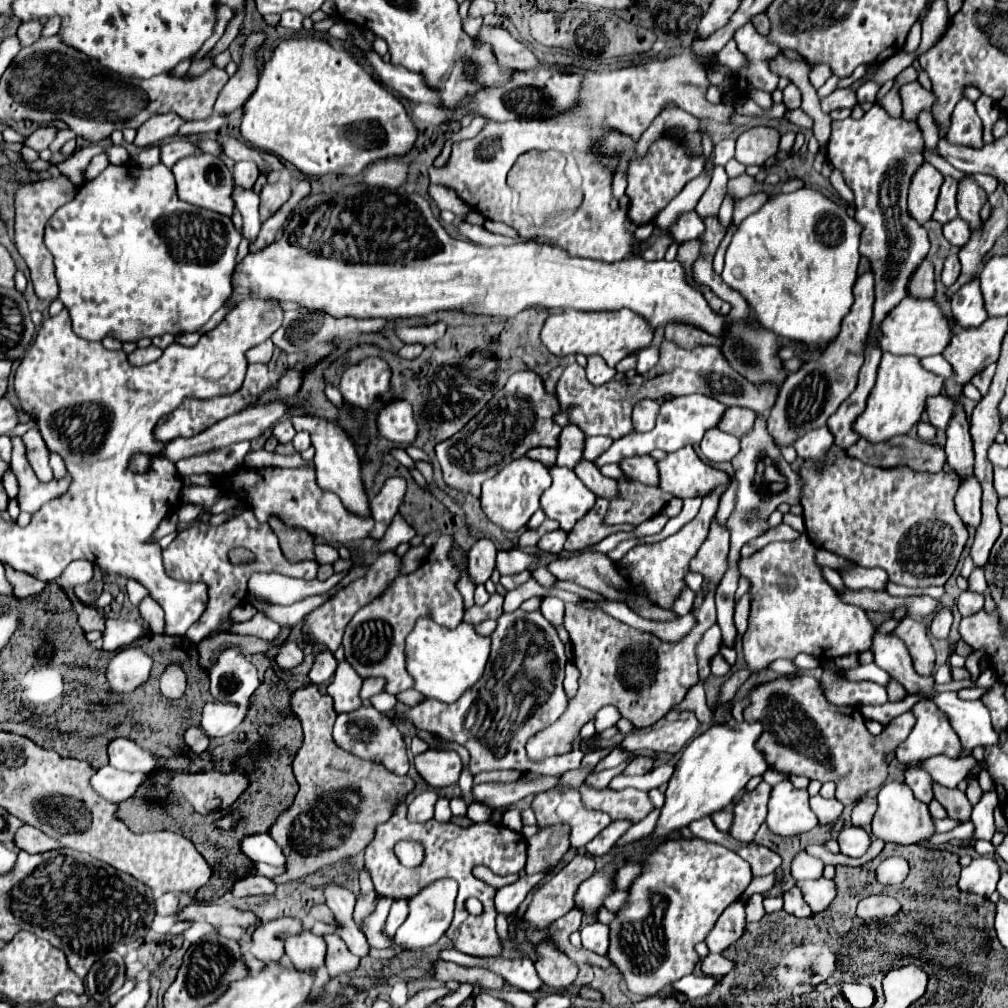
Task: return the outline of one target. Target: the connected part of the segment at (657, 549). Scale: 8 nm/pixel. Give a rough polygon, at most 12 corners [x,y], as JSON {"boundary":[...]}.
{"boundary":[[718,511],[698,515],[658,543],[632,547],[614,569],[654,605],[672,609]]}

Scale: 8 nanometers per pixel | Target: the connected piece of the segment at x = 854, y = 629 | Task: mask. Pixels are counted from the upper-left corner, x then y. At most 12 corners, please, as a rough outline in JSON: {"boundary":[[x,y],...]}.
{"boundary":[[802,533],[738,561],[750,583],[750,671],[864,653],[842,603]]}

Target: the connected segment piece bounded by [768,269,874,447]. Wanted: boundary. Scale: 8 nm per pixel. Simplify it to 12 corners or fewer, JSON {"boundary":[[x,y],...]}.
{"boundary":[[874,271],[824,355],[790,373],[768,417],[776,445],[826,425],[858,385]]}

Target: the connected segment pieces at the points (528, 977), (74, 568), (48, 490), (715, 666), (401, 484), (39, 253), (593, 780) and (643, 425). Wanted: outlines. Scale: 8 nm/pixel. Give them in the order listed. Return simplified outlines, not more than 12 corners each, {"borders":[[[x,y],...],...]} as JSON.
{"borders":[[[446,949],[440,959],[484,967],[524,991],[538,991],[542,979],[528,957],[470,957]],[[78,559],[64,569],[60,587],[84,585],[92,579],[94,565]],[[12,437],[12,471],[18,503],[34,515],[46,501],[64,495],[70,475],[42,485],[22,437]],[[720,653],[710,659],[714,675],[724,675],[730,665]],[[390,477],[370,499],[376,521],[370,537],[380,539],[398,513],[407,488],[401,477]],[[66,177],[16,193],[16,247],[40,299],[58,297],[44,227],[78,185]],[[626,763],[588,775],[586,785],[608,787],[610,779],[626,767]],[[640,401],[634,405],[634,431],[654,429],[660,403]]]}

